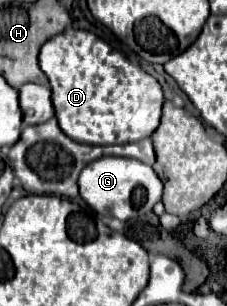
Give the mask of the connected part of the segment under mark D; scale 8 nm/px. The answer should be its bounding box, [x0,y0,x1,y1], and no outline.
[39,29,163,143]

